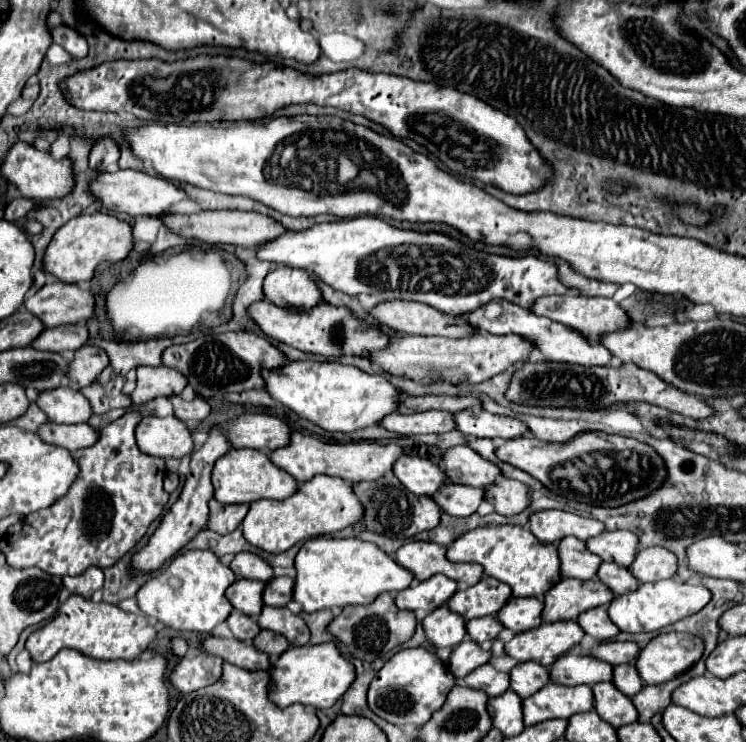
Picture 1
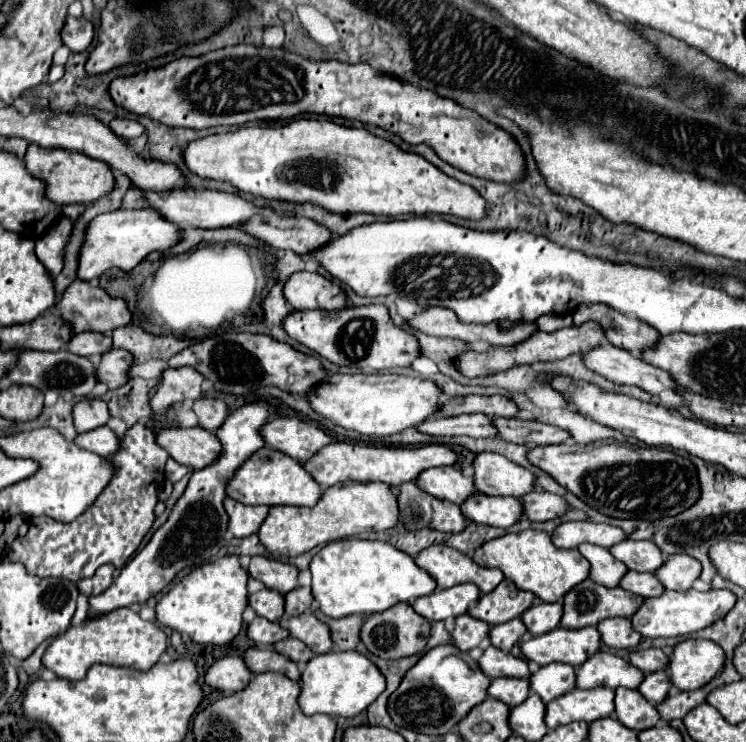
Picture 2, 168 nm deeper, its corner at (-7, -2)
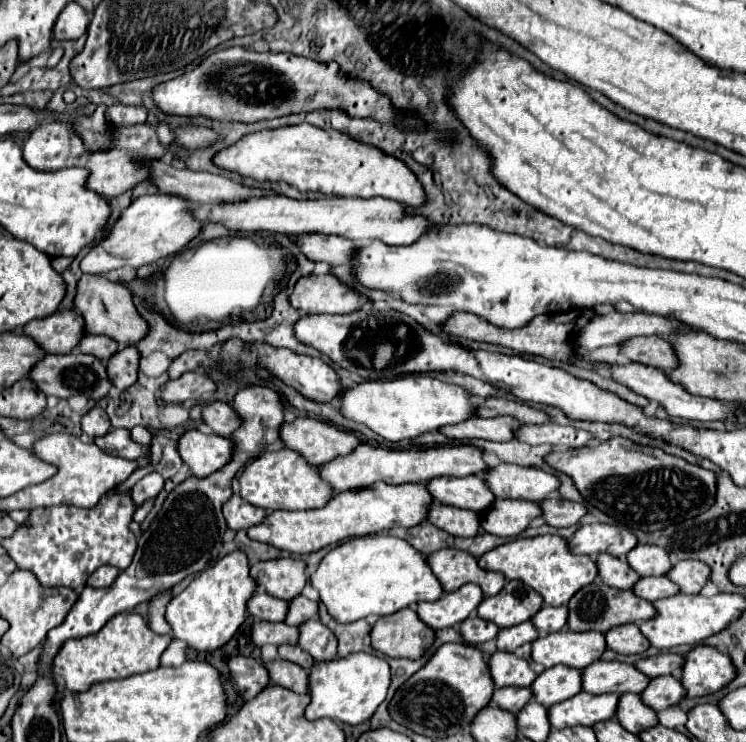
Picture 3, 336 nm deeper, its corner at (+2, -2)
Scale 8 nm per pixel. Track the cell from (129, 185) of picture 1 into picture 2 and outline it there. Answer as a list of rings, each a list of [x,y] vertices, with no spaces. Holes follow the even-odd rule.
[[[176,187],[168,193],[156,191],[142,191],[148,207],[160,213],[166,221],[182,227],[204,227],[204,229],[218,229],[218,227],[236,227],[242,221],[248,221],[250,215],[264,215],[268,209],[258,209],[240,195],[222,193],[222,191],[208,191],[208,189],[194,189],[194,187]]]

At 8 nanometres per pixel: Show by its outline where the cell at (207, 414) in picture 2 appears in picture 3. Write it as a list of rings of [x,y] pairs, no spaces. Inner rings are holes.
[[[223,401],[209,403],[203,409],[203,421],[221,437],[231,437],[241,425],[241,417],[237,415],[237,411]]]

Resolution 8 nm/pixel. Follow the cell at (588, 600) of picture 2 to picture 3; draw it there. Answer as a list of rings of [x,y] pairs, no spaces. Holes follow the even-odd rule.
[[[595,581],[583,589],[577,591],[577,595],[571,599],[569,607],[569,621],[567,627],[571,631],[599,631],[599,633],[607,633],[613,627],[619,625],[627,625],[627,623],[641,623],[641,621],[649,621],[657,615],[655,607],[637,597],[633,591],[623,591],[623,589],[615,589],[609,587],[601,581]]]

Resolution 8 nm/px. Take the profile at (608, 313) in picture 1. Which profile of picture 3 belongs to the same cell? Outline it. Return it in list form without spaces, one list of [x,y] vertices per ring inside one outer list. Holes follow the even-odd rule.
[[[643,337],[643,339],[629,339],[627,345],[623,345],[621,353],[635,363],[651,365],[663,371],[671,371],[679,365],[679,359],[675,355],[673,343],[659,337]]]

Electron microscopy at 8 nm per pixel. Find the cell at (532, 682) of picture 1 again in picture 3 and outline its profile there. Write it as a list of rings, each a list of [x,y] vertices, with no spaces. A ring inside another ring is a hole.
[[[555,665],[551,669],[545,669],[535,679],[531,689],[537,703],[551,707],[565,699],[571,699],[581,691],[581,671],[567,665]]]

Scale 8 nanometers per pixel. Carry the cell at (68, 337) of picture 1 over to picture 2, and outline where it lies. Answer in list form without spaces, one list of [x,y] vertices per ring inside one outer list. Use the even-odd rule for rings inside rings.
[[[82,331],[82,333],[74,333],[70,337],[70,341],[66,343],[66,349],[74,355],[82,355],[82,357],[96,357],[106,353],[108,349],[112,349],[112,339],[102,335],[102,333],[92,333],[92,331]]]

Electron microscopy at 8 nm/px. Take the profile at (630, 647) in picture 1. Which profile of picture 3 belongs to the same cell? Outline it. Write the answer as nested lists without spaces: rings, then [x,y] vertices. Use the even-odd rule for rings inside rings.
[[[667,653],[667,655],[657,655],[657,657],[649,657],[649,659],[641,659],[637,663],[639,671],[643,671],[647,677],[655,679],[655,677],[661,677],[661,675],[675,675],[685,663],[685,657],[683,655],[673,655],[673,653]]]

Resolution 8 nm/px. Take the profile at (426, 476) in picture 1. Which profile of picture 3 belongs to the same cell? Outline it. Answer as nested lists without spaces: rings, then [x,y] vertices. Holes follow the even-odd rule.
[[[481,475],[431,479],[431,483],[427,483],[427,489],[439,503],[471,509],[477,513],[487,511],[495,503],[495,495]]]

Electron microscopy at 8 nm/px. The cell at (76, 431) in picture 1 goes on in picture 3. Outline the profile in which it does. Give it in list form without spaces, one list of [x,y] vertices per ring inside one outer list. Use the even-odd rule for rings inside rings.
[[[111,429],[105,437],[95,439],[95,443],[115,455],[115,457],[123,457],[123,459],[141,459],[141,457],[151,457],[151,447],[135,443],[131,439],[131,431],[129,429]]]

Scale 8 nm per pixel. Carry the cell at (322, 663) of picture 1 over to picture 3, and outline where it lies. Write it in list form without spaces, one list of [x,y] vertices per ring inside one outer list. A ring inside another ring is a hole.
[[[355,653],[345,659],[319,663],[317,669],[309,675],[309,693],[311,703],[307,707],[307,719],[335,719],[349,725],[361,725],[369,721],[377,707],[385,701],[391,685],[391,669],[389,663],[371,653]]]

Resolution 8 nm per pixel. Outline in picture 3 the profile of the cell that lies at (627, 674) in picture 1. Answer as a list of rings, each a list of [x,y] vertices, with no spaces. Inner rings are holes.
[[[659,677],[651,679],[651,687],[643,691],[643,703],[649,705],[653,711],[663,711],[669,707],[679,705],[679,701],[687,695],[685,687],[675,677]]]

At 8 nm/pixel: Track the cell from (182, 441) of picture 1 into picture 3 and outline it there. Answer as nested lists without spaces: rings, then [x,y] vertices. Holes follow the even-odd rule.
[[[187,431],[179,439],[179,455],[191,467],[195,477],[209,477],[223,469],[233,457],[233,441],[221,435],[205,435],[201,431]]]

